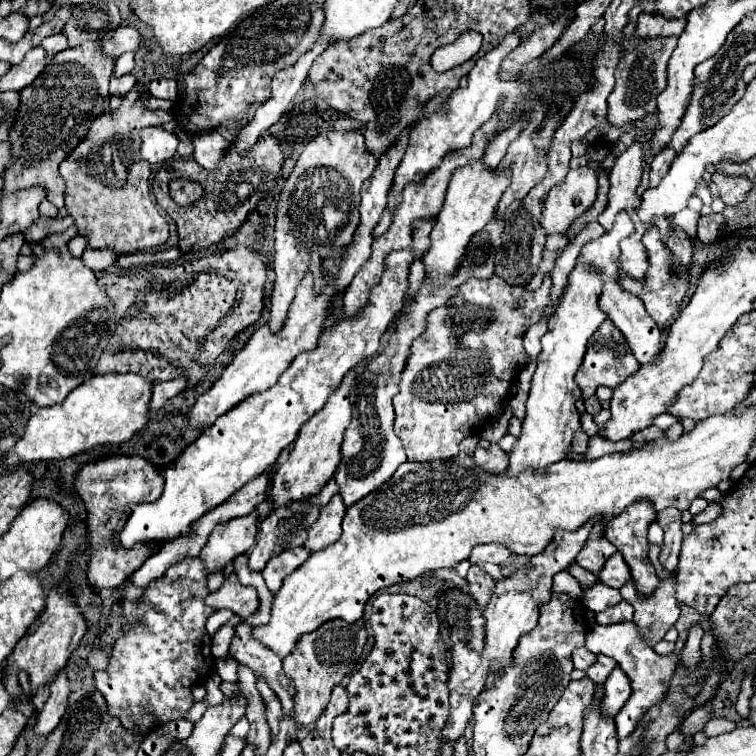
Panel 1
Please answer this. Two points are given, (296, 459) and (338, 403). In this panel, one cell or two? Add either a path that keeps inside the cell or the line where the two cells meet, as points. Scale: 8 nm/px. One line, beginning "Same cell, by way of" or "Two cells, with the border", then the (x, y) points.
Same cell, by way of (314, 442)

